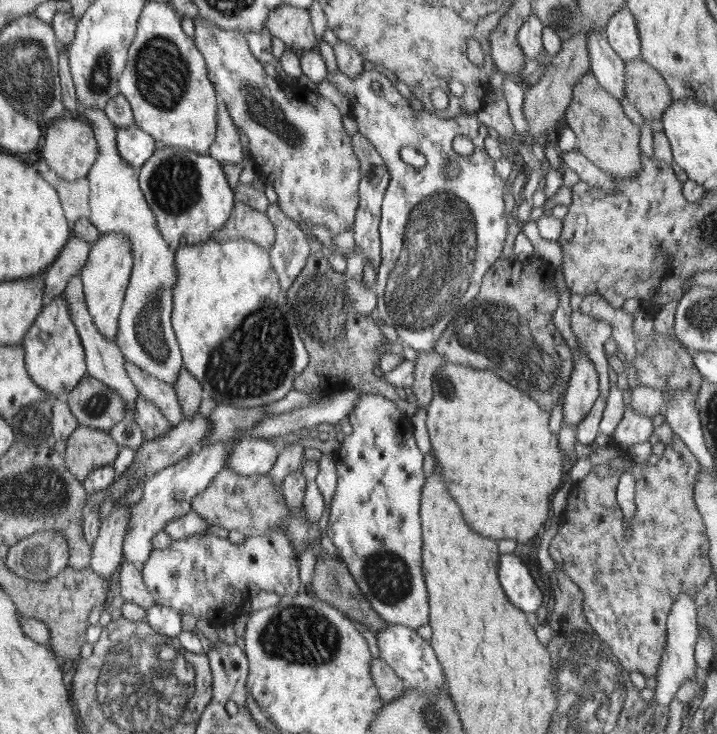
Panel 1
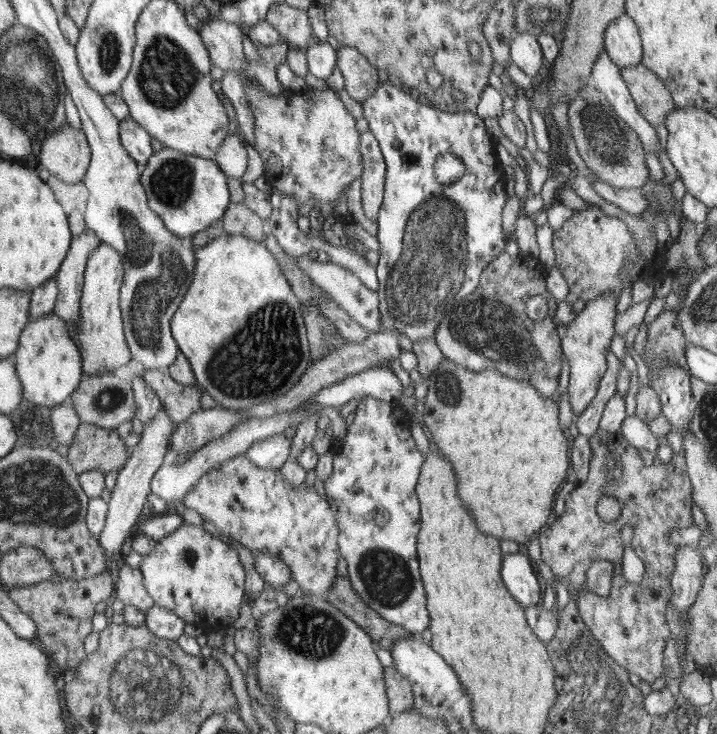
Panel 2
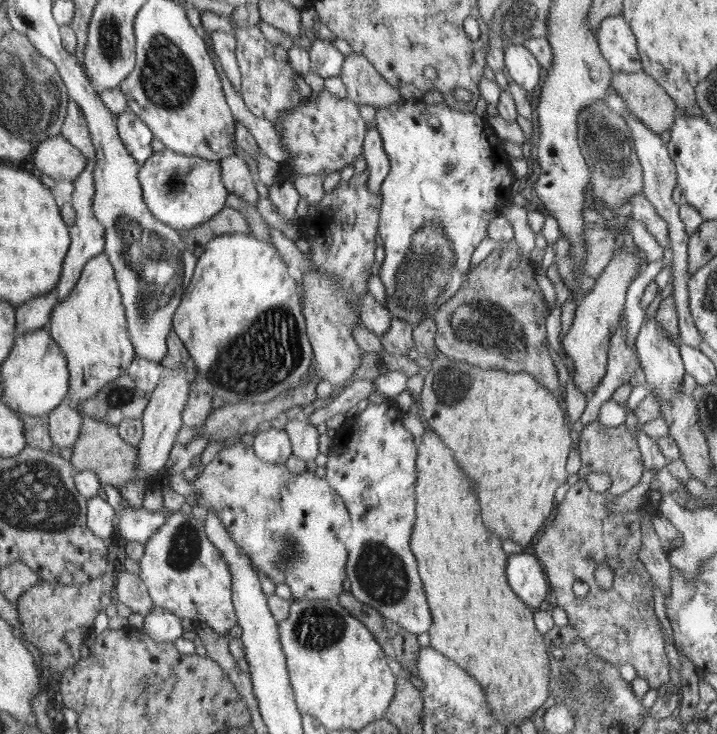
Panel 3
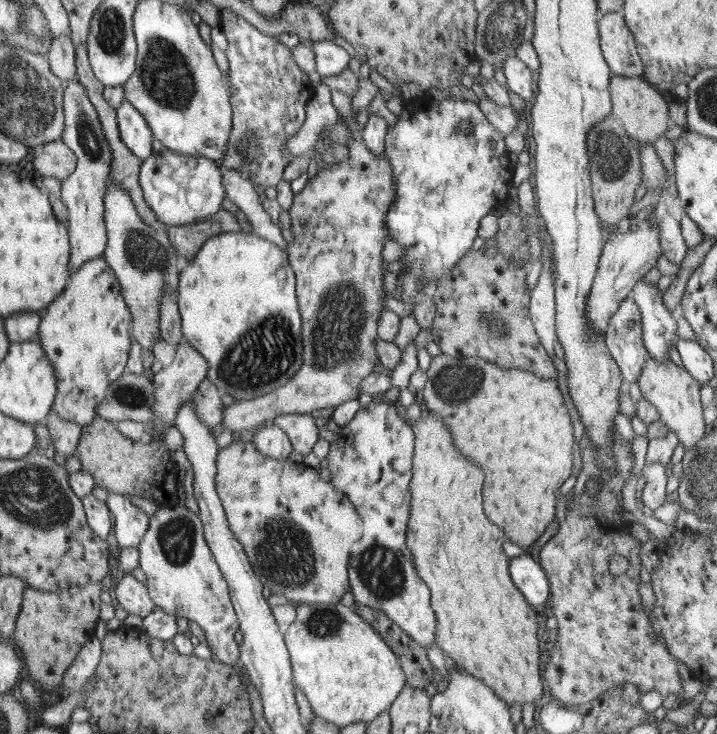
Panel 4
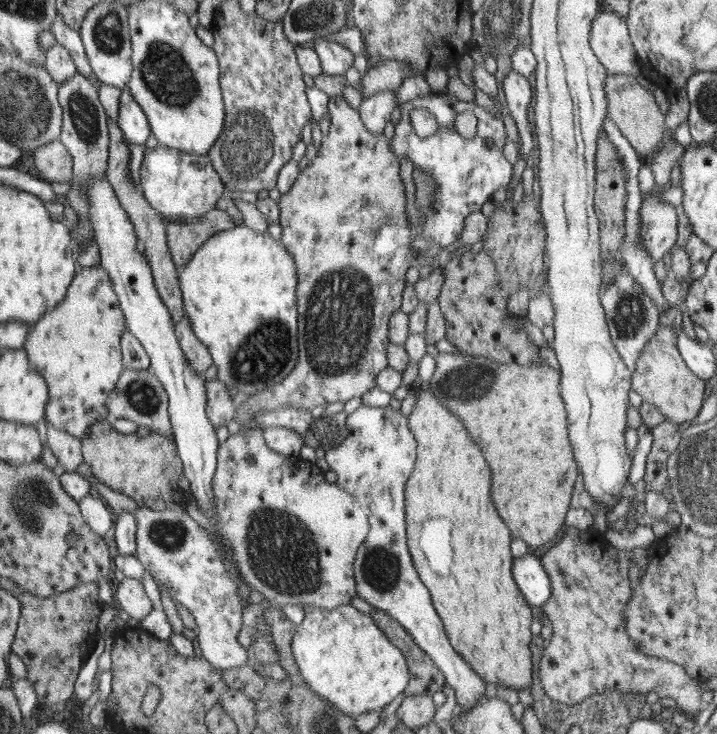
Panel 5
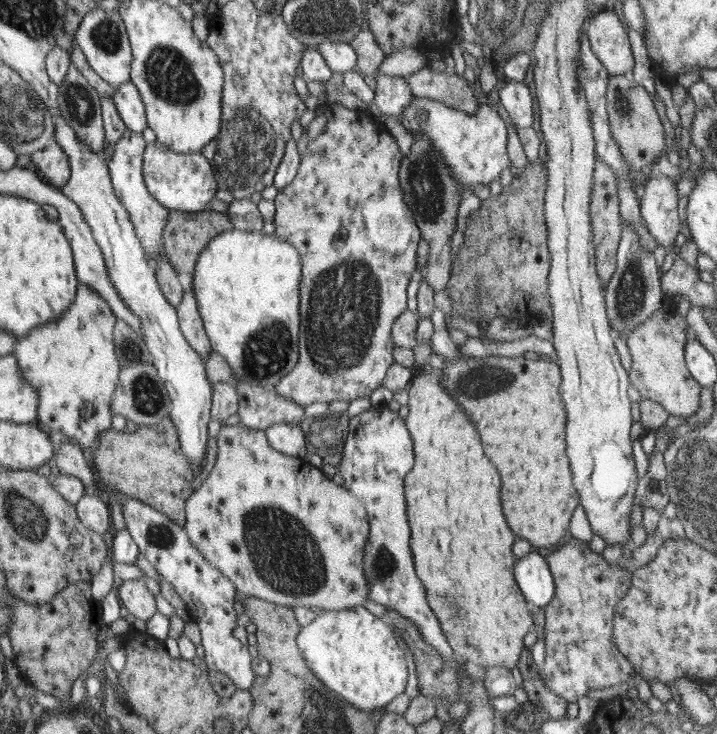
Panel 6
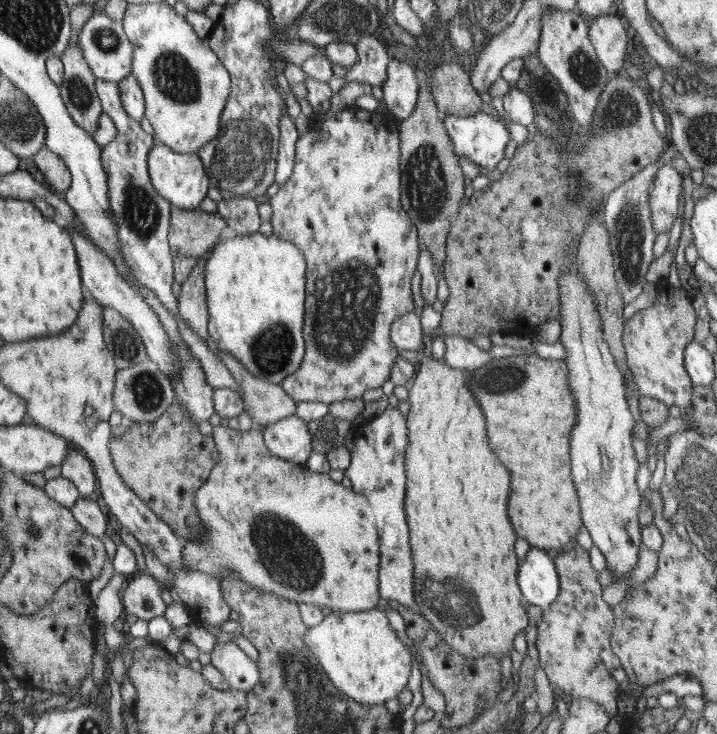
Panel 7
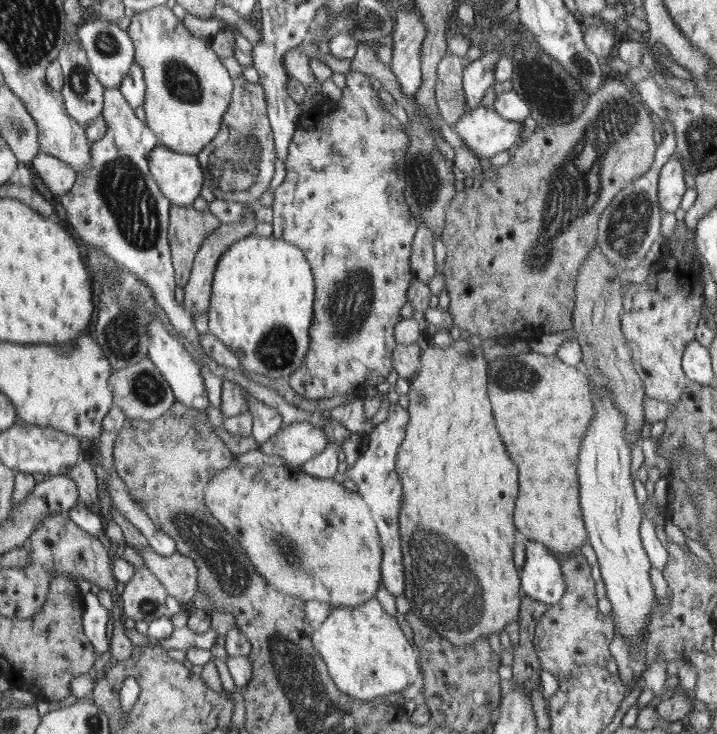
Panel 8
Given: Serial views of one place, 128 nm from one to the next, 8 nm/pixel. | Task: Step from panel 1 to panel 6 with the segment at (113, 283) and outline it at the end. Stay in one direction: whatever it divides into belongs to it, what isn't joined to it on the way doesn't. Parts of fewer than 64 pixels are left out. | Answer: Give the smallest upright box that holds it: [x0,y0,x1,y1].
[12,284,120,453]

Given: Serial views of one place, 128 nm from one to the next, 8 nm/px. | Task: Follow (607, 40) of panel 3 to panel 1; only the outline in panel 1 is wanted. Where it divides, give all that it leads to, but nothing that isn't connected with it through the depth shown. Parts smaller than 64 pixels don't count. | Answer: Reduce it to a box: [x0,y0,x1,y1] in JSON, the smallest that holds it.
[605,8,641,62]

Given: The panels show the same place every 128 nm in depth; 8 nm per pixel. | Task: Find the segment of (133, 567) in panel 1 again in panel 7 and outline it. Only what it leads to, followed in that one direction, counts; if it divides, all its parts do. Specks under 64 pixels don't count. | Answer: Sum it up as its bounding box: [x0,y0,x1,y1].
[120,572,167,621]

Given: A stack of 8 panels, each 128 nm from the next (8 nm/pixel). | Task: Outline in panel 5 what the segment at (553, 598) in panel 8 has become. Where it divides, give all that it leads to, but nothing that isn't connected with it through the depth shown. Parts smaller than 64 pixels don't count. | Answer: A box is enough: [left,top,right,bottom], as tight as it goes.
[512,552,551,608]

